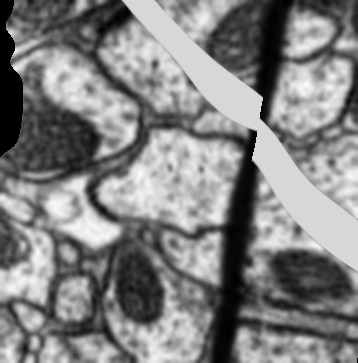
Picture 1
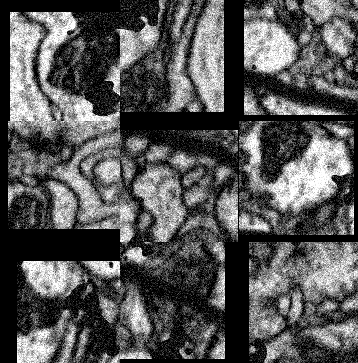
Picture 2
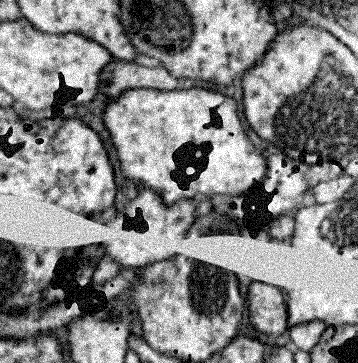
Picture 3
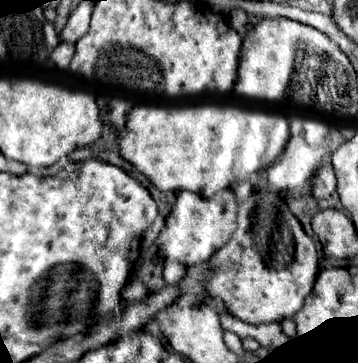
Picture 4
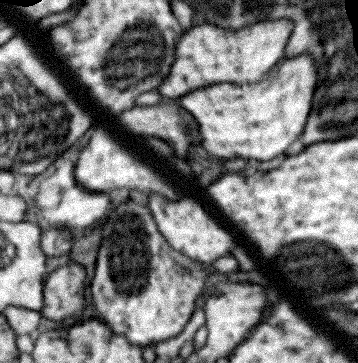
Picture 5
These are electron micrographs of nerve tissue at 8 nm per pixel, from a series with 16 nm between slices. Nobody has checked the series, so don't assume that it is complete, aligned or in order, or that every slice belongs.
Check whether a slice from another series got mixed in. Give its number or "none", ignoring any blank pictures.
2

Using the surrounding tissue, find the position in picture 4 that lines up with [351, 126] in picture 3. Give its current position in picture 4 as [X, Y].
[344, 96]

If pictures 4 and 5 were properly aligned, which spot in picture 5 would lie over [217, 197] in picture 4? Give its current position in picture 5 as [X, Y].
[164, 199]

